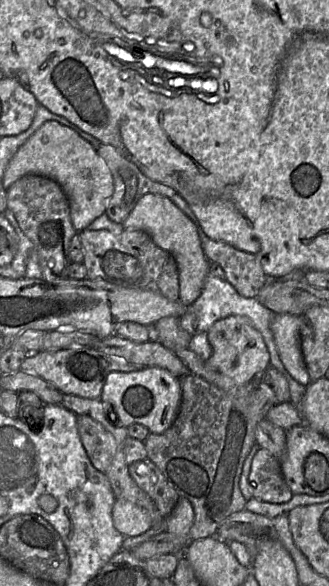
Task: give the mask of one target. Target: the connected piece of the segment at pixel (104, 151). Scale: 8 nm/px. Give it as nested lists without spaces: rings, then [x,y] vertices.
[[[101,144],[97,153],[108,165],[114,191],[107,201],[105,213],[113,222],[122,224],[137,201],[147,193],[171,198],[176,191],[145,176],[140,169],[116,148]]]

